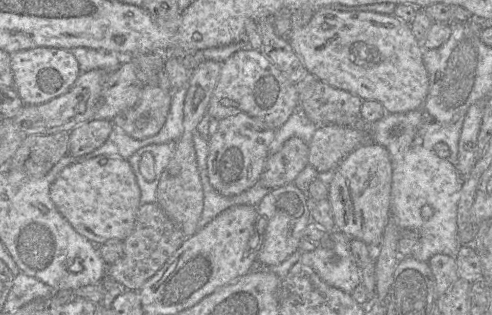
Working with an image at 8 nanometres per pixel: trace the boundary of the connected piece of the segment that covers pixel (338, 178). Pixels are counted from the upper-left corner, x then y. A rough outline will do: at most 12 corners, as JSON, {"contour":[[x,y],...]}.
{"contour":[[366,141],[329,185],[336,230],[378,249],[392,165]]}

